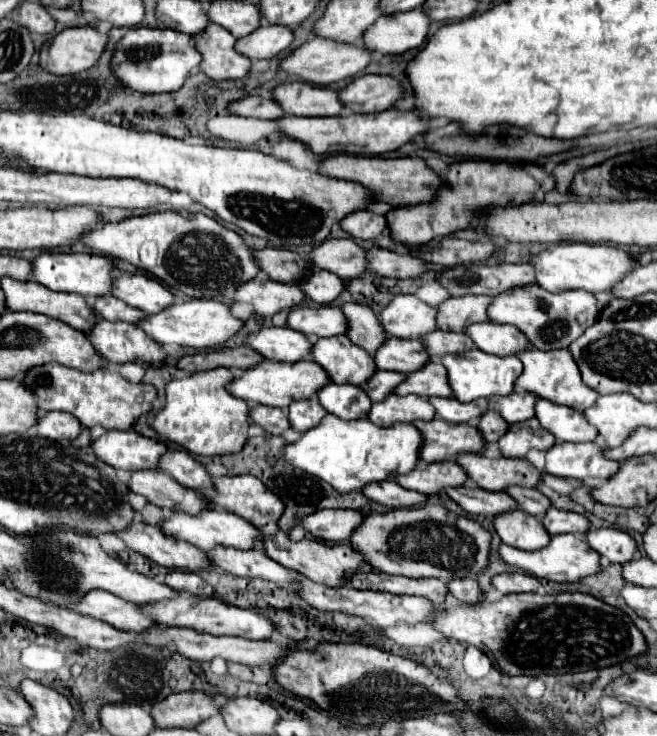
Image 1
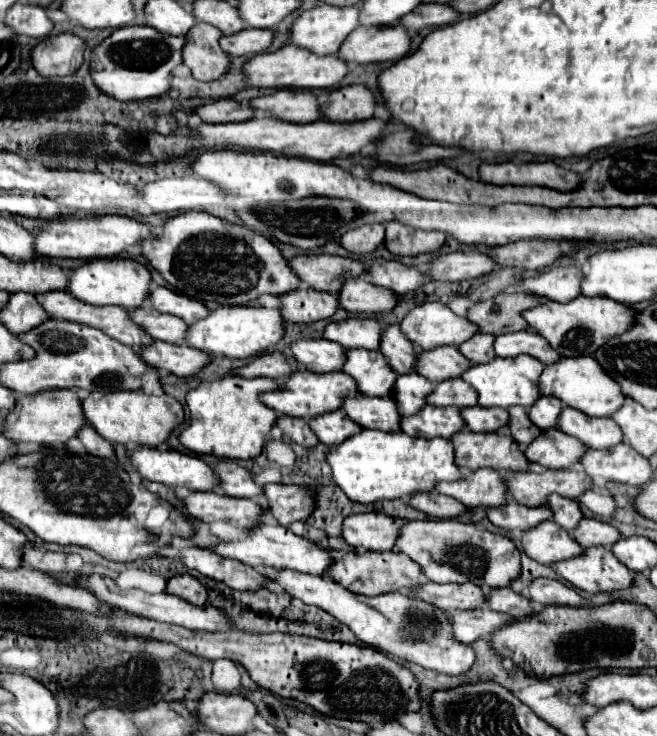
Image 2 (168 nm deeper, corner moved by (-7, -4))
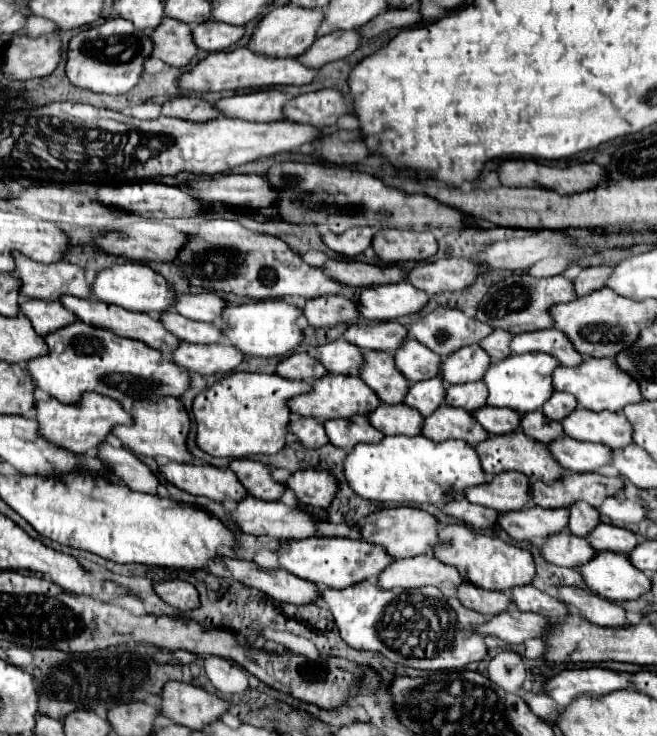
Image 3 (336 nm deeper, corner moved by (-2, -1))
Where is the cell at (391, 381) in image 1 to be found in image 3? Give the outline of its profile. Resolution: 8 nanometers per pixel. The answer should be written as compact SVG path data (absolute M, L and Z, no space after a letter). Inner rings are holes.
M435 377L429 381L419 381L411 385L405 403L415 407L421 415L431 415L439 405L443 405L445 399L445 381Z

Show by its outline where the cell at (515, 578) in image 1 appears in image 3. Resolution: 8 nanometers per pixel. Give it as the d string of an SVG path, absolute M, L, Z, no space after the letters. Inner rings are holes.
M557 587L557 597L561 601L567 601L569 607L581 609L589 623L595 623L601 627L629 625L625 609L605 597L599 597L597 593L585 591L581 587Z

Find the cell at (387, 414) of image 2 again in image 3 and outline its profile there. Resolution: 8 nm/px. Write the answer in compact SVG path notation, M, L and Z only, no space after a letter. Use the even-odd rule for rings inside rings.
M381 403L375 411L369 413L369 421L383 435L407 435L415 437L423 429L425 417L419 415L413 407L401 405L385 405Z

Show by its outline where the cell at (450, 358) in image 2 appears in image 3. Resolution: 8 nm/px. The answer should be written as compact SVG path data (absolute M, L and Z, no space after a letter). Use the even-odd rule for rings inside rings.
M469 345L443 361L441 375L447 383L473 383L483 379L489 365L491 357L479 345Z

